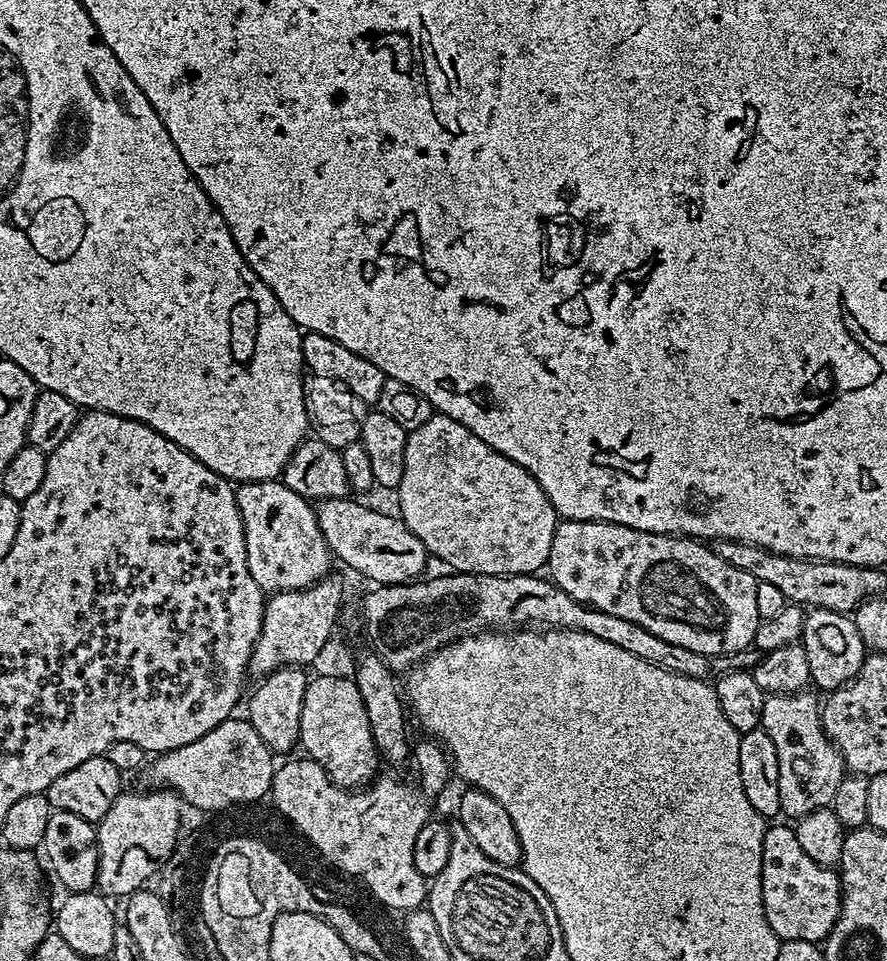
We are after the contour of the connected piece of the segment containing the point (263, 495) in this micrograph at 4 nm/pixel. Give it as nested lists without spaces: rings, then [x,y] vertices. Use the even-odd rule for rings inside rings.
[[[279,479],[250,480],[241,483],[236,488],[236,501],[244,527],[246,538],[246,562],[254,582],[266,594],[273,592],[289,592],[299,588],[309,588],[319,580],[329,575],[328,563],[333,563],[334,557],[328,551],[328,544],[322,538],[322,530],[316,521],[315,507],[303,496],[294,494]]]

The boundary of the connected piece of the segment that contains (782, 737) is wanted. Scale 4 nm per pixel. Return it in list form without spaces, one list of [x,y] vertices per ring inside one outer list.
[[[811,691],[778,692],[764,697],[762,706],[762,722],[760,727],[770,734],[770,742],[774,742],[774,750],[778,750],[778,794],[782,798],[780,811],[786,817],[799,818],[819,808],[831,805],[834,794],[838,794],[838,786],[843,782],[846,769],[844,759],[840,757],[840,749],[828,739],[820,721],[821,701],[811,696]]]

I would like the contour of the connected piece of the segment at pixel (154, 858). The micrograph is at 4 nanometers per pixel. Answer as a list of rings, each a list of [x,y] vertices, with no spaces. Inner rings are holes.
[[[150,790],[143,792],[121,791],[120,797],[106,810],[106,814],[98,821],[96,837],[98,838],[98,874],[96,888],[109,898],[121,896],[127,898],[145,887],[148,879],[161,871],[164,863],[177,851],[180,835],[176,826],[176,801],[172,796],[153,796]]]

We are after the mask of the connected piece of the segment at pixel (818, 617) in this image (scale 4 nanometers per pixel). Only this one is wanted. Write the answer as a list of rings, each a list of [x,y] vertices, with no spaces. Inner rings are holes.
[[[825,608],[811,609],[804,618],[802,643],[806,662],[810,662],[810,681],[824,688],[825,693],[848,684],[864,664],[866,649],[858,634],[858,626],[851,615]]]

